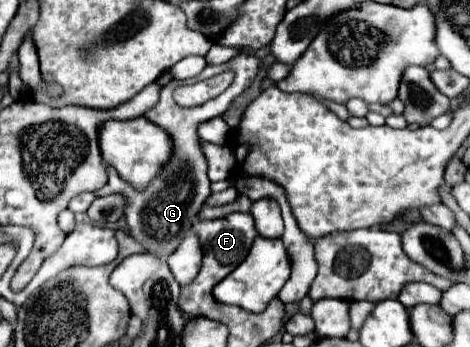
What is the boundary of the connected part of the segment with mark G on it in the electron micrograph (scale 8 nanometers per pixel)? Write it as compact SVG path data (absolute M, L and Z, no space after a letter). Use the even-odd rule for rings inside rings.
M241 52L239 56L231 58L229 62L225 64L219 64L219 66L207 66L199 76L195 78L189 78L189 80L171 80L167 86L163 86L161 90L161 100L155 108L151 108L145 116L159 124L161 128L165 128L171 138L175 138L175 158L171 158L171 166L167 166L167 170L163 170L163 174L151 182L151 186L145 190L145 192L137 192L137 190L131 190L131 186L127 186L127 182L123 182L119 178L119 174L109 166L109 182L97 190L95 194L97 196L109 196L109 194L121 194L125 200L127 200L127 210L125 210L125 218L127 218L127 224L129 224L129 232L131 236L137 240L137 242L143 242L143 246L147 246L147 252L151 254L157 254L159 258L167 258L177 246L179 242L191 234L191 226L193 226L193 220L197 218L197 212L199 208L205 204L205 200L211 196L211 182L207 178L207 160L201 152L201 146L199 146L199 136L197 136L197 124L205 122L205 120L211 120L215 116L221 116L229 104L233 102L233 98L237 98L249 84L251 80L255 78L259 70L259 60L251 54L245 54ZM229 68L233 68L235 72L235 80L231 82L231 86L219 94L217 98L197 106L197 108L183 108L179 106L175 100L173 100L173 90L181 84L195 84L199 80L205 80L205 78L211 78L219 72L227 72Z

